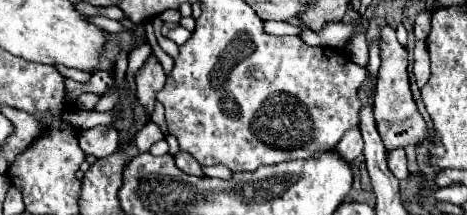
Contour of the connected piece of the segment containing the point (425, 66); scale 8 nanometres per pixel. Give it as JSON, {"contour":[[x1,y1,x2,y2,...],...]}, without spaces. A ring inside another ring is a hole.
{"contour":[[415,41,413,75,415,75,419,87,425,87,425,83,429,81,429,53,427,53,427,47,425,47,425,41]]}

